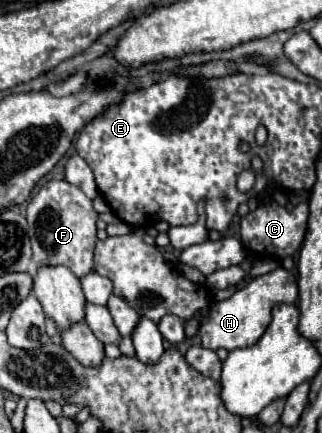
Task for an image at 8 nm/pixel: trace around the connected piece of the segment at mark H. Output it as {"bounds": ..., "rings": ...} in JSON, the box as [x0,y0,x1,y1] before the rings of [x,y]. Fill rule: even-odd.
{"bounds":[198,267,298,351],"rings":[[[278,267],[272,273],[254,277],[244,289],[238,289],[232,297],[224,299],[224,301],[216,301],[210,307],[208,317],[204,317],[198,327],[198,337],[202,341],[202,347],[212,349],[212,351],[224,347],[224,349],[232,351],[232,349],[254,345],[262,337],[262,333],[266,331],[266,327],[272,319],[272,315],[270,315],[272,307],[276,303],[296,303],[296,299],[298,299],[296,279],[284,267]]]}

